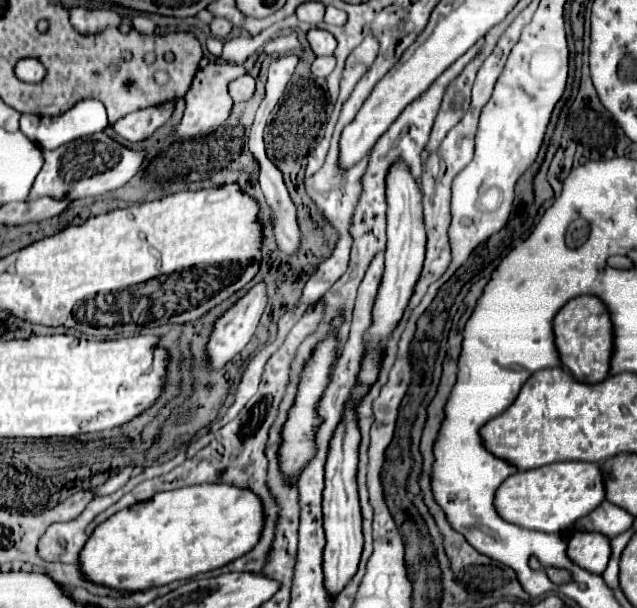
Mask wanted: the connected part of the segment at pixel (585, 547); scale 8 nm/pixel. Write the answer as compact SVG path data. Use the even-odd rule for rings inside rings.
M575 532L569 538L567 556L581 568L603 574L611 558L611 540L601 532Z

